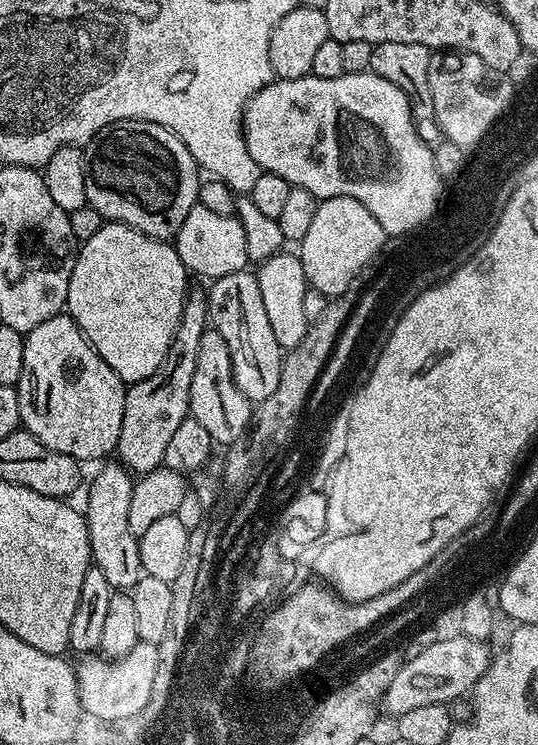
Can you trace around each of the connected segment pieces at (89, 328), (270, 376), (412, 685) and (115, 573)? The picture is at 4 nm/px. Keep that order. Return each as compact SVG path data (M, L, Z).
M106 222L100 227L98 234L94 234L94 238L85 240L79 245L74 270L70 274L70 290L68 291L66 312L72 317L72 321L80 327L84 337L92 343L92 348L106 362L106 366L110 366L110 370L114 370L114 374L118 374L118 378L124 381L125 385L137 384L142 382L142 378L150 378L150 374L154 374L158 370L158 366L162 366L162 362L170 350L170 342L174 342L174 330L178 330L178 322L182 318L184 303L188 300L190 291L188 280L190 281L188 267L184 265L182 258L178 258L175 247L169 241L156 240L153 236L142 234L125 224Z
M255 271L235 272L213 280L207 294L208 319L211 327L216 328L222 338L226 338L226 346L230 346L230 362L238 390L242 390L242 394L246 394L246 398L253 402L270 398L270 394L274 394L274 389L278 387L282 349L274 339L270 322L266 319L262 290L258 290Z
M452 637L428 645L416 658L405 659L384 694L383 711L389 712L392 718L398 718L402 714L410 714L410 710L418 710L421 706L451 705L452 700L459 696L467 697L488 669L488 646L485 641L472 637Z
M104 462L99 465L96 477L88 488L88 537L92 562L102 570L106 582L113 590L130 590L140 581L144 571L140 557L140 541L130 530L130 494L134 483L133 473L119 462Z

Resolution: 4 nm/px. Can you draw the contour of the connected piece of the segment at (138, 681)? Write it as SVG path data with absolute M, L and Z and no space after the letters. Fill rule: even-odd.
M136 644L130 654L119 658L105 658L100 654L88 654L81 664L75 665L78 682L78 698L81 709L89 717L107 722L121 722L136 715L148 702L153 688L157 667L157 645Z

